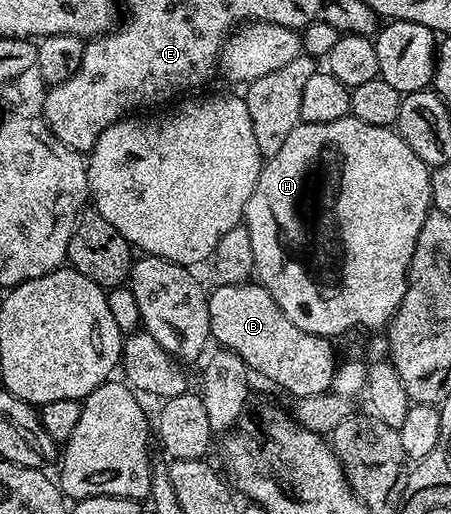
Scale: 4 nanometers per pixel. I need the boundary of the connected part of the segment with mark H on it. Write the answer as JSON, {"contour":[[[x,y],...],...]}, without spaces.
{"contour":[[[351,114],[343,116],[338,122],[322,122],[321,124],[305,124],[301,122],[298,126],[294,126],[294,130],[290,130],[290,135],[286,138],[286,143],[278,150],[278,154],[267,157],[263,161],[260,169],[260,177],[254,186],[254,194],[250,194],[250,202],[246,202],[244,207],[243,227],[247,228],[250,234],[250,247],[254,250],[254,276],[260,285],[270,294],[270,298],[274,298],[274,302],[278,302],[278,306],[282,310],[282,314],[286,314],[286,318],[290,318],[290,322],[294,322],[294,326],[298,326],[298,330],[306,330],[315,336],[325,338],[337,338],[344,331],[351,328],[363,328],[371,330],[371,328],[387,329],[388,324],[392,320],[392,315],[398,310],[398,306],[402,302],[402,298],[408,289],[408,267],[412,261],[414,254],[414,246],[418,242],[418,234],[422,230],[422,222],[426,222],[428,213],[433,211],[432,191],[430,190],[430,178],[432,173],[429,165],[422,162],[422,158],[418,158],[418,154],[414,154],[414,150],[410,150],[410,146],[406,146],[406,142],[392,128],[383,128],[382,126],[370,126],[370,122],[362,122],[358,118],[354,118]]]}

